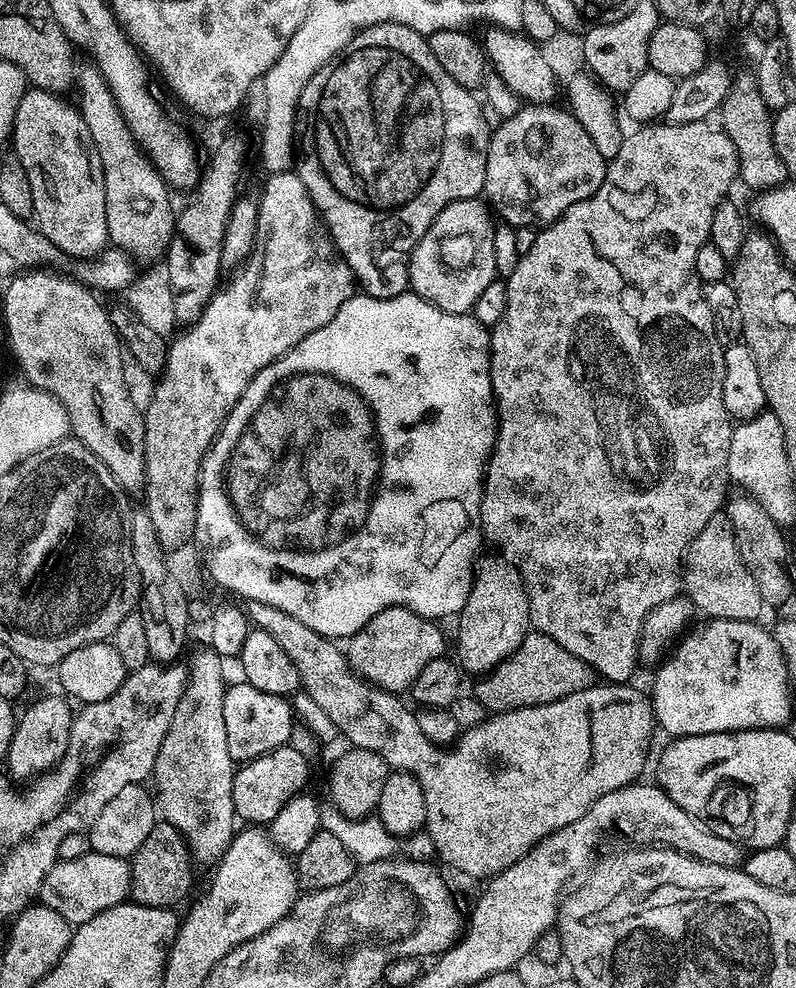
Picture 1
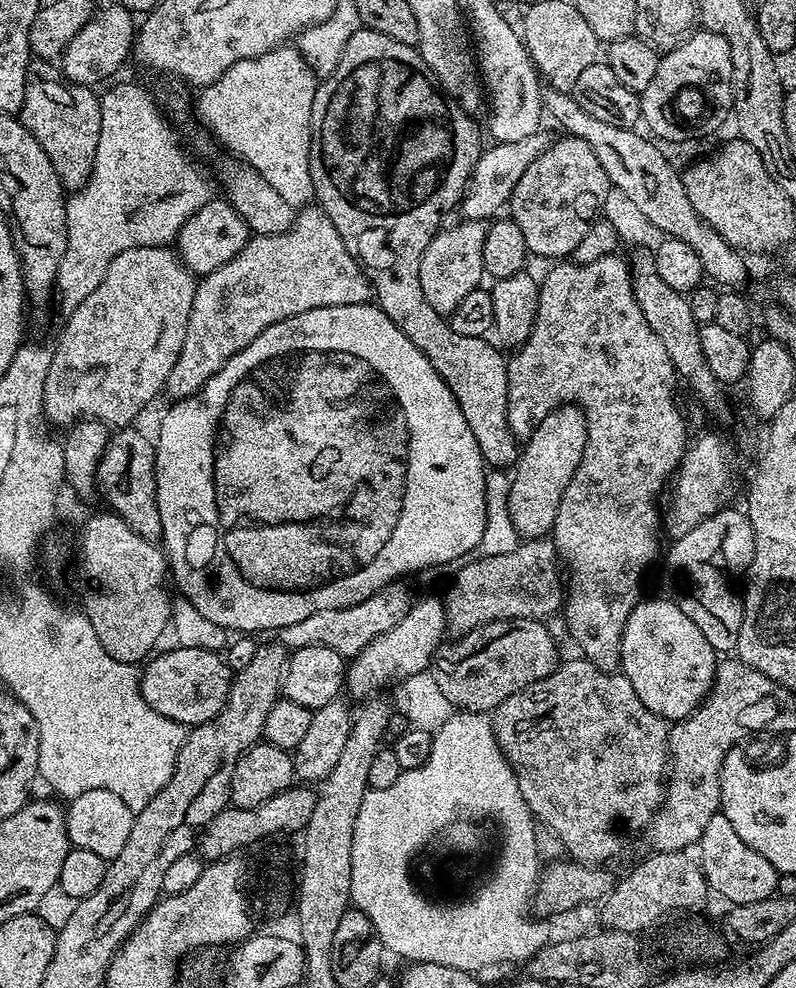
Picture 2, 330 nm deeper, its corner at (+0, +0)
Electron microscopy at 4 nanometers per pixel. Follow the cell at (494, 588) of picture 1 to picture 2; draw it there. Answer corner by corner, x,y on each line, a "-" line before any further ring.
562,404
546,414
523,441
508,482
508,513
517,537
539,540
551,533
562,494
578,470
585,444
586,418
577,404

